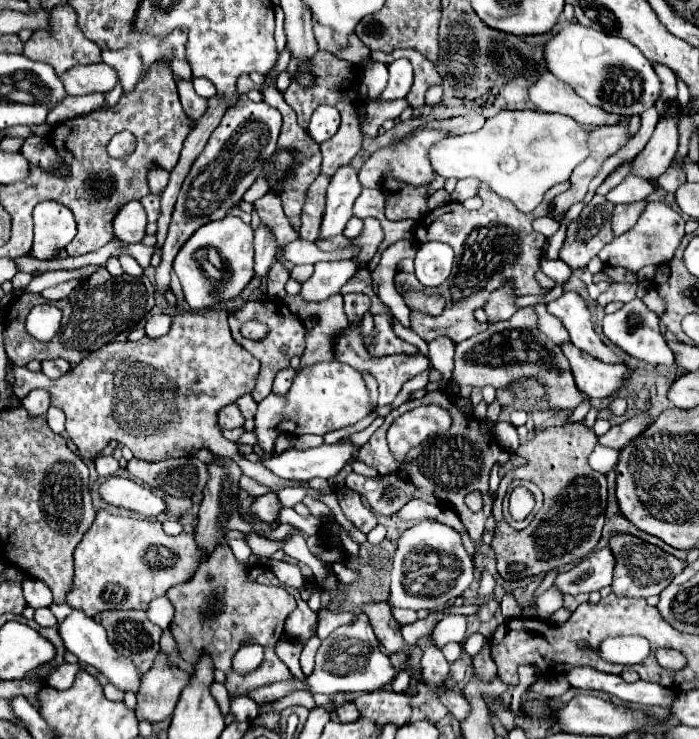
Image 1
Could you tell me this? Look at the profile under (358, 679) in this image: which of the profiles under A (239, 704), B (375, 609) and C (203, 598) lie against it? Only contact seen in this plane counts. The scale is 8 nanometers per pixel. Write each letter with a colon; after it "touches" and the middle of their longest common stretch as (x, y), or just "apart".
A: touches (252, 699)
B: touches (375, 634)
C: touches (268, 683)

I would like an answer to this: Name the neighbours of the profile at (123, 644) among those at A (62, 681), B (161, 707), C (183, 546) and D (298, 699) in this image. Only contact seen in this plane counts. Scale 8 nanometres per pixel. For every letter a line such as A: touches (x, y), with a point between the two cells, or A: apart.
A: apart
B: touches (153, 663)
C: touches (119, 609)
D: apart

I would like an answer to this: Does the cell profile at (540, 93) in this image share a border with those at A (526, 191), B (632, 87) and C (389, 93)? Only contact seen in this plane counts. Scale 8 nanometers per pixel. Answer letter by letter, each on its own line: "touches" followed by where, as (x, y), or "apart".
A: touches (564, 114)
B: touches (583, 97)
C: apart

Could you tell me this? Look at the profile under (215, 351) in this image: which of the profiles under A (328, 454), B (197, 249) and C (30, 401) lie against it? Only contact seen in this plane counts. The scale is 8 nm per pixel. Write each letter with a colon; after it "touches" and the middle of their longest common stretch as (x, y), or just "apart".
A: touches (263, 465)
B: touches (202, 309)
C: touches (40, 388)

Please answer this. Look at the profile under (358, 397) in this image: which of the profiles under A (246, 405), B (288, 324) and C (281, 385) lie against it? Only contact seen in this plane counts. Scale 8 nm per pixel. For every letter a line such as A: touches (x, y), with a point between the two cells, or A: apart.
A: touches (256, 411)
B: touches (264, 397)
C: touches (288, 389)

